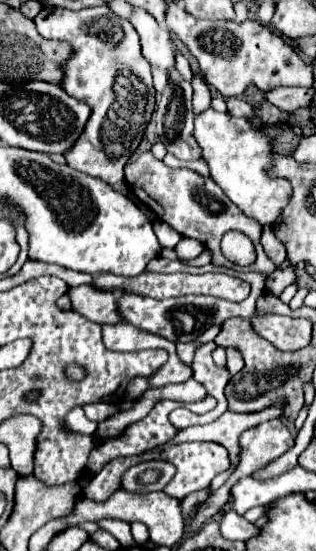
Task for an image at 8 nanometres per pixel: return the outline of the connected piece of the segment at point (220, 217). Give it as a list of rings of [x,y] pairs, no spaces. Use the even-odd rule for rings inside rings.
[[[143,152],[135,162],[129,162],[125,166],[125,182],[129,186],[129,190],[145,204],[149,206],[159,220],[167,222],[173,230],[177,230],[181,236],[185,238],[195,238],[199,240],[203,246],[207,246],[213,254],[213,264],[217,266],[227,266],[233,270],[243,270],[243,272],[265,272],[271,274],[277,266],[267,258],[267,254],[263,254],[263,248],[259,244],[259,236],[261,236],[261,224],[255,222],[253,218],[247,218],[225,194],[223,190],[215,184],[213,178],[201,176],[195,170],[189,168],[169,168],[163,164],[163,160],[157,160],[151,152]],[[229,230],[237,230],[243,232],[245,236],[249,236],[249,240],[255,246],[257,252],[257,260],[251,266],[237,266],[233,262],[229,262],[223,252],[221,252],[221,238],[225,232]]]

